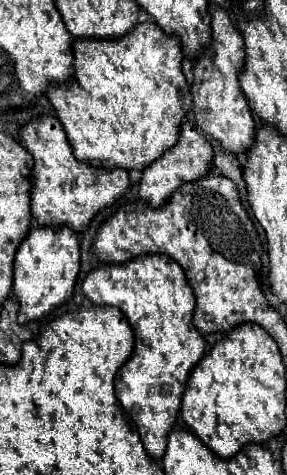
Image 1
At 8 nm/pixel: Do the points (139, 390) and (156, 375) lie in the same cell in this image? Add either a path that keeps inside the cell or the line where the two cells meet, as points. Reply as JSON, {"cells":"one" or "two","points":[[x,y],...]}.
{"cells":"one","points":[[137,383],[152,380]]}

